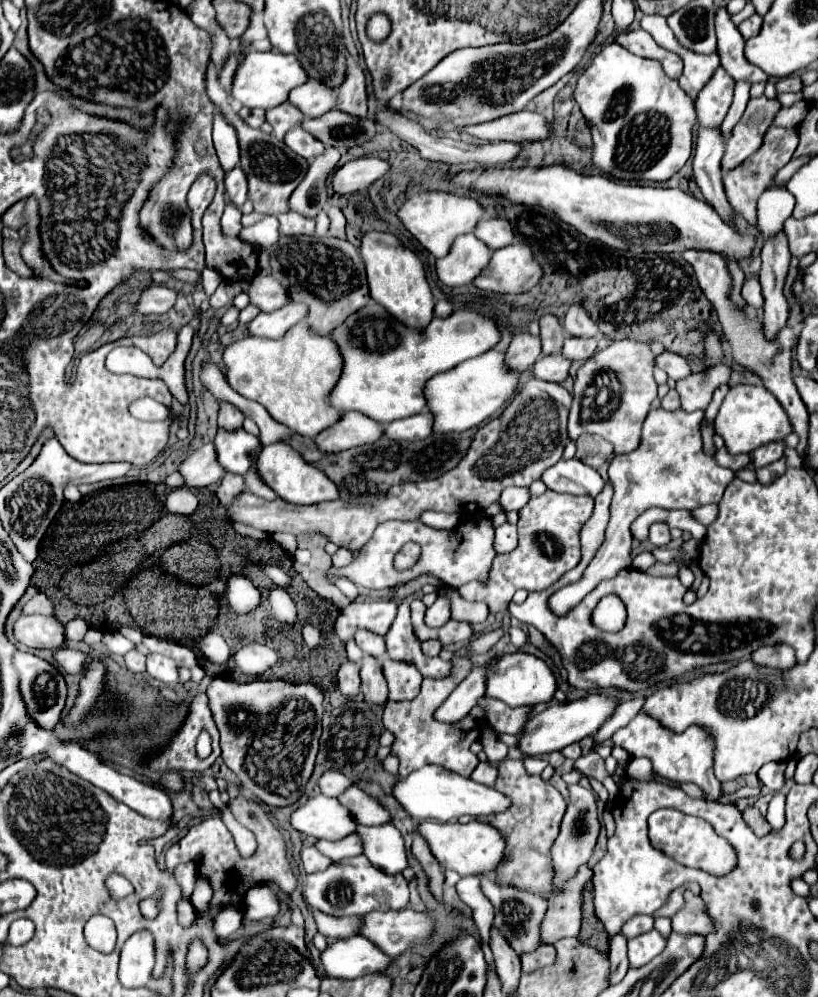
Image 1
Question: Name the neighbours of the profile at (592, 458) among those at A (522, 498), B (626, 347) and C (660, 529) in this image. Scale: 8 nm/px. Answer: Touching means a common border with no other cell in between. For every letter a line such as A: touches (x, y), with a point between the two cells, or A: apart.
A: apart
B: touches (601, 436)
C: apart

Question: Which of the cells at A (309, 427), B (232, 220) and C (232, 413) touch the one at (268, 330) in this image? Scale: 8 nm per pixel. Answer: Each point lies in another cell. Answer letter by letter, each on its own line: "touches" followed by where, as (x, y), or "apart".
A: touches (277, 337)
B: apart
C: apart

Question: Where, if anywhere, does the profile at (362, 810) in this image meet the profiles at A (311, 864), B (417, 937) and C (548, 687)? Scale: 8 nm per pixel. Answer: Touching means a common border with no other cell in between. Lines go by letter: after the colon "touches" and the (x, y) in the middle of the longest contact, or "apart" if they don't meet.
A: apart
B: apart
C: apart

